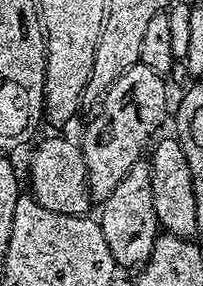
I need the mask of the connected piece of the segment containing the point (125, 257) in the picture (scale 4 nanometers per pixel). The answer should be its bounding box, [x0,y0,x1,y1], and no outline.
[98,163,160,269]

